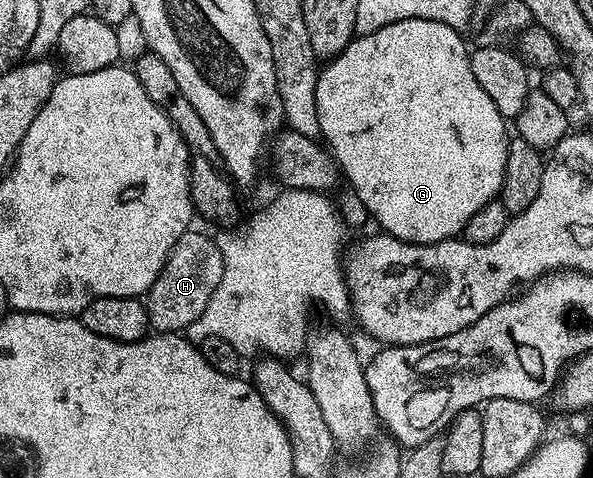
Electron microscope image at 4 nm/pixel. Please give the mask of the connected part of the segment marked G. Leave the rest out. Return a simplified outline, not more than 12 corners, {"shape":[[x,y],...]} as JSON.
{"shape":[[441,21],[356,34],[319,135],[384,232],[454,239],[509,127]]}

